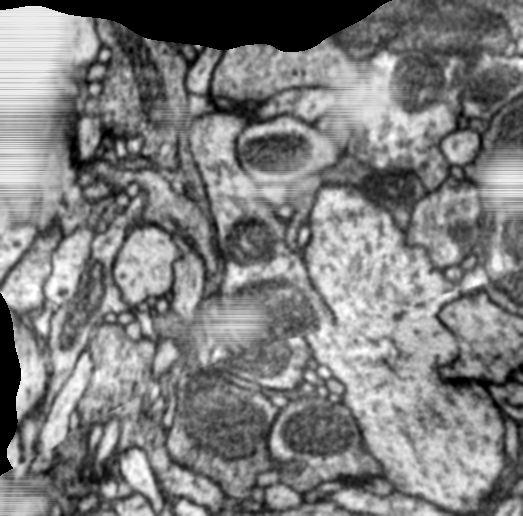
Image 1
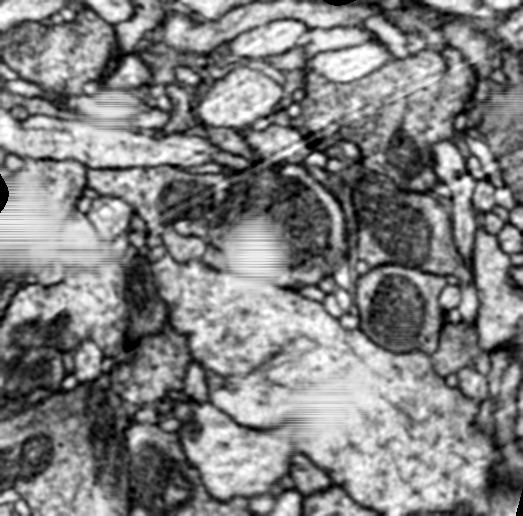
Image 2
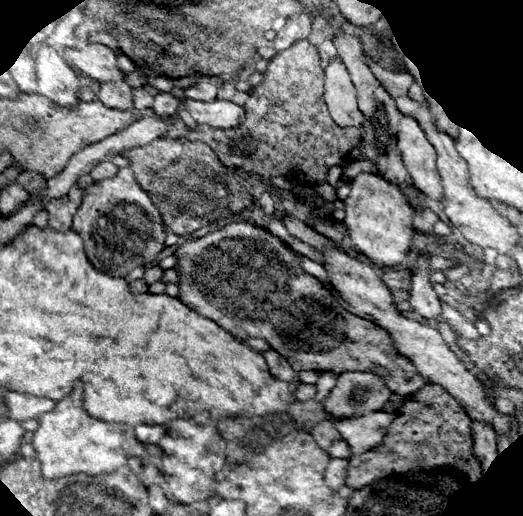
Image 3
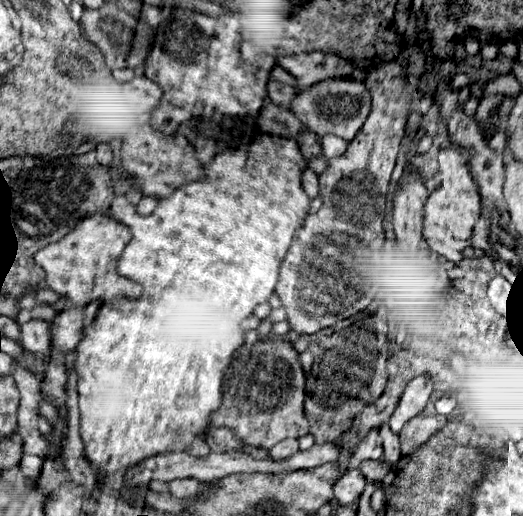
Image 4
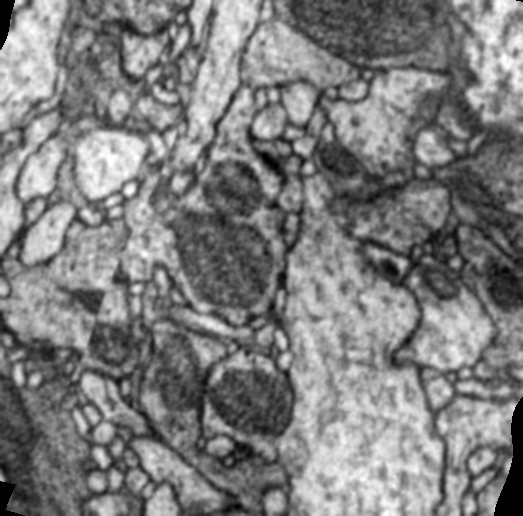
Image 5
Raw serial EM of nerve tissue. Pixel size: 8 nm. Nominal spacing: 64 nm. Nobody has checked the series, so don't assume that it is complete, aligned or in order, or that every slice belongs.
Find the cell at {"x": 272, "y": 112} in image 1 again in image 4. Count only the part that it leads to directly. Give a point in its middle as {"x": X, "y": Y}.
{"x": 313, "y": 67}

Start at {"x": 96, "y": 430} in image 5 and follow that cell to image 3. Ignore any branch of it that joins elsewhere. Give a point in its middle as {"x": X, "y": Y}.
{"x": 164, "y": 107}

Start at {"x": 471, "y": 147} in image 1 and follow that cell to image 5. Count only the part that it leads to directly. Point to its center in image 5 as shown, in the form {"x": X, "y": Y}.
{"x": 431, "y": 151}

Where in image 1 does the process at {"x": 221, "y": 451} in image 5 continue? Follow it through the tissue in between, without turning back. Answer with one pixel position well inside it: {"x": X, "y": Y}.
{"x": 279, "y": 498}

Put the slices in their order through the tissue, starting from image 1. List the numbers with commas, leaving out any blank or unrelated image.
1, 4, 3, 2, 5

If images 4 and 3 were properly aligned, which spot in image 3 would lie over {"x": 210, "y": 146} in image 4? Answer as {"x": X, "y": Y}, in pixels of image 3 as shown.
{"x": 229, "y": 435}

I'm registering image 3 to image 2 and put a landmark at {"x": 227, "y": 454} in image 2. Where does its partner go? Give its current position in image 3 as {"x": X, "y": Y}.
{"x": 87, "y": 445}

